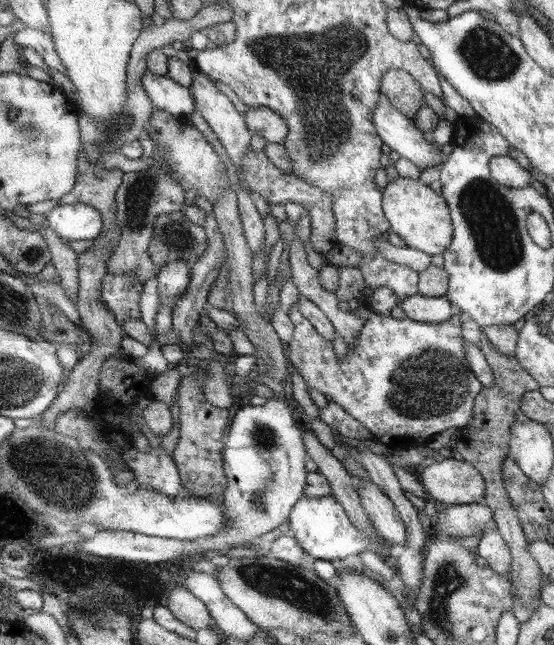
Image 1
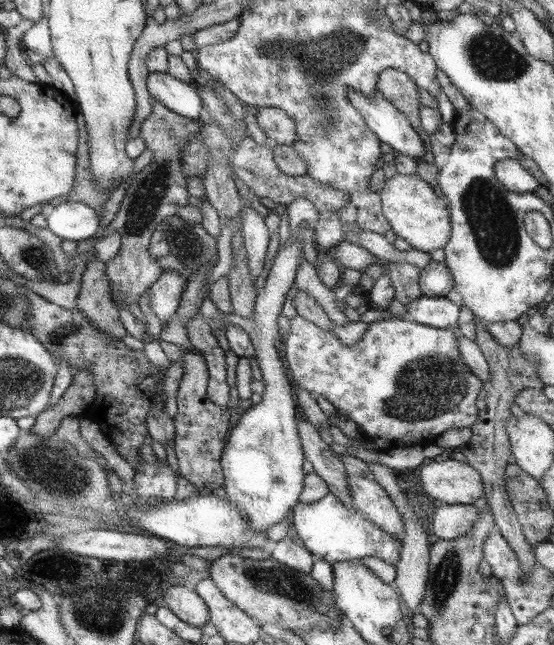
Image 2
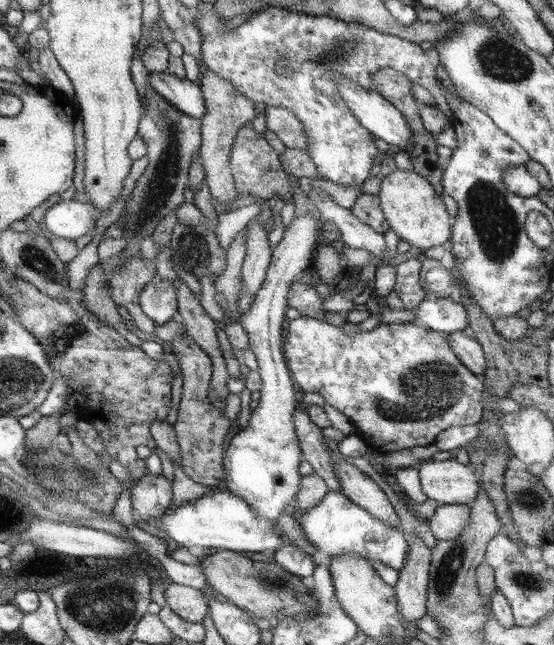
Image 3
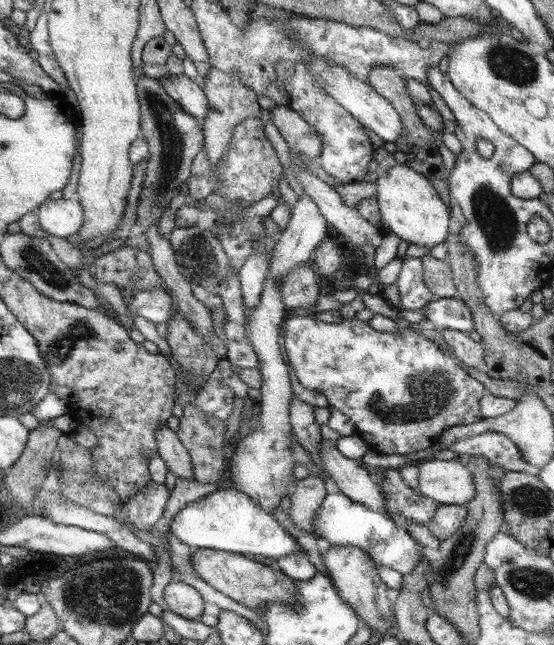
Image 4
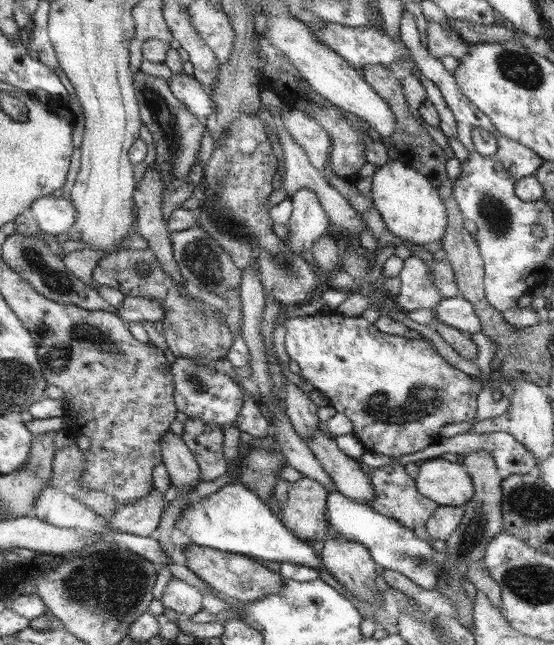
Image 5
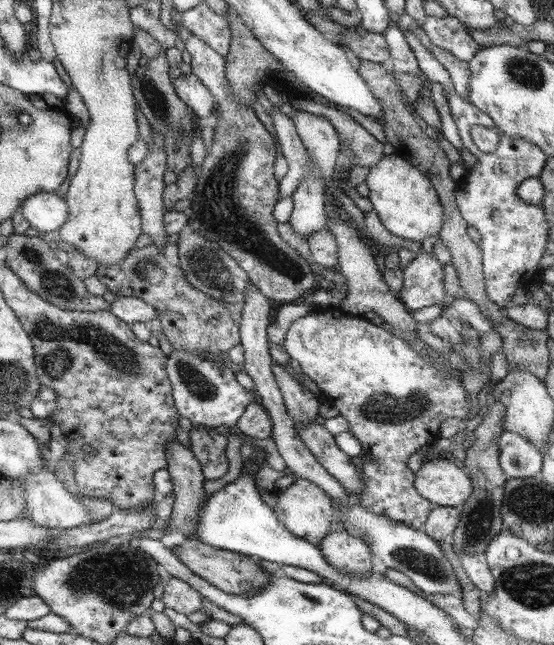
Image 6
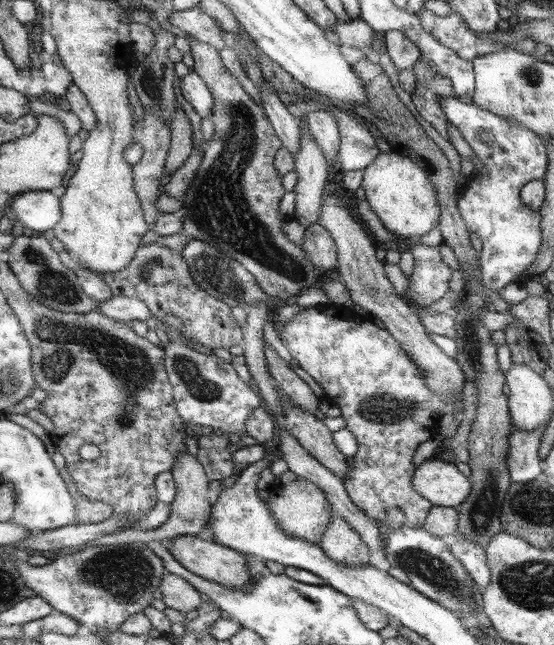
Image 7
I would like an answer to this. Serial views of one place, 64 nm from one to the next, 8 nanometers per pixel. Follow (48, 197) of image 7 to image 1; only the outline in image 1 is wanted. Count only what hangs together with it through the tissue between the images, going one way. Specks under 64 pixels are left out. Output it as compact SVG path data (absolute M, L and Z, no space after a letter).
M63 204L49 210L47 228L61 240L91 240L103 234L103 218L87 204Z

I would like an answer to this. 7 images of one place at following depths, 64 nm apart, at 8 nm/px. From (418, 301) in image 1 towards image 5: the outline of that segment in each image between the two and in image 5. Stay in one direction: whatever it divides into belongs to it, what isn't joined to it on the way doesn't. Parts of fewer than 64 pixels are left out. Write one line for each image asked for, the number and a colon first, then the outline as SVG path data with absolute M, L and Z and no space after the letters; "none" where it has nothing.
2: M421 296L417 302L407 306L407 318L423 326L449 330L459 326L459 306L455 306L447 298Z
3: M425 298L423 304L413 312L415 312L415 324L433 330L437 334L463 332L469 326L467 308L449 298L437 298L437 300Z
4: M455 298L433 300L429 306L423 308L423 314L425 314L425 326L435 328L437 332L441 332L443 328L451 328L469 334L475 324L469 306L463 300Z
5: M461 296L455 298L445 298L437 308L435 308L435 320L441 320L443 324L449 324L461 332L477 334L481 332L481 322L479 314L473 308L471 302L463 300Z

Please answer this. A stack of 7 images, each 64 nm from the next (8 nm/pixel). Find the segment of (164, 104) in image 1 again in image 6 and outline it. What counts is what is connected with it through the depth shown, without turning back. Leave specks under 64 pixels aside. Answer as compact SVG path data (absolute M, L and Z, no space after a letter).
M183 74L179 78L173 80L175 92L177 96L189 106L189 110L199 116L199 118L207 118L209 114L215 112L215 104L217 100L213 98L213 94L207 90L207 86L203 86L193 74Z

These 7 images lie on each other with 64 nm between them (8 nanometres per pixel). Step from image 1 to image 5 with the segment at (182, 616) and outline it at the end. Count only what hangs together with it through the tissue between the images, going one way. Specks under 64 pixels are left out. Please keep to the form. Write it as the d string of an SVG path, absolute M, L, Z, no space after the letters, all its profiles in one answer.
M171 578L171 582L167 582L167 586L165 586L159 602L163 604L163 608L171 608L177 614L181 614L183 618L189 618L191 614L199 612L199 608L201 608L201 594L197 592L195 586L183 582L183 580Z

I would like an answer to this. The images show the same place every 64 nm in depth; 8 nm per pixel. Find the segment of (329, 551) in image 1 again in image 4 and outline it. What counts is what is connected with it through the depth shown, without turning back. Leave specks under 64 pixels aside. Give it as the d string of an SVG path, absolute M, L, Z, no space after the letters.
M341 492L325 496L325 502L315 518L315 528L319 538L325 538L329 546L355 546L367 552L367 556L371 556L375 564L397 570L403 576L413 574L421 562L427 562L423 546L417 544L413 536L409 536L407 528L403 528L397 520L391 520L387 514L373 512L371 508L353 502Z

